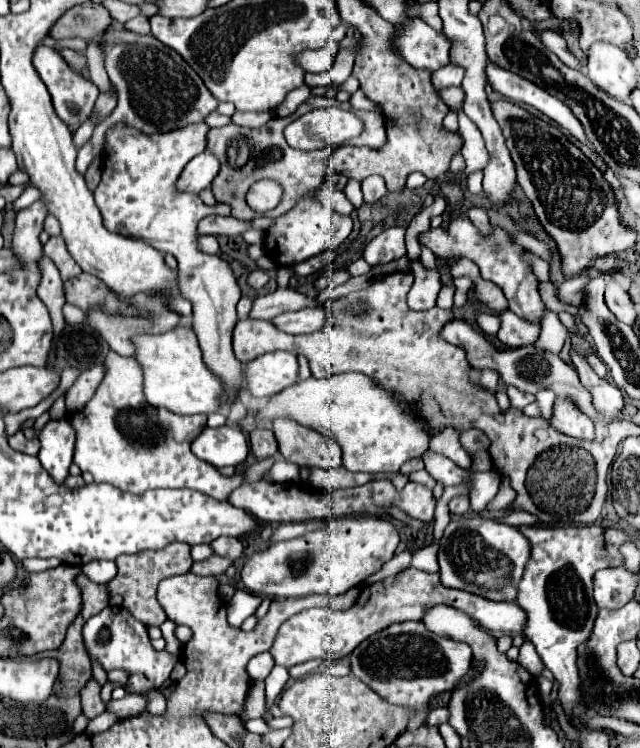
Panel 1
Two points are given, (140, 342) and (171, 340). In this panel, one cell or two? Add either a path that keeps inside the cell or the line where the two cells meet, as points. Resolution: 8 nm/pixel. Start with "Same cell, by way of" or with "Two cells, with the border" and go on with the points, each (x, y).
Same cell, by way of (155, 339)

